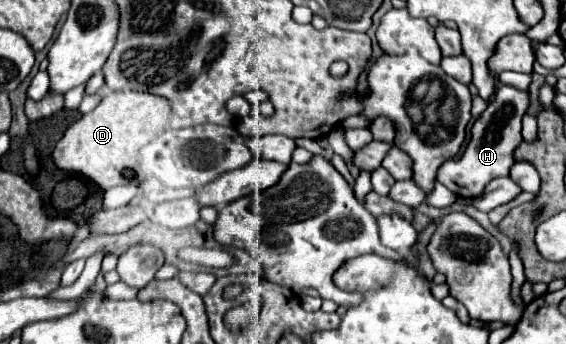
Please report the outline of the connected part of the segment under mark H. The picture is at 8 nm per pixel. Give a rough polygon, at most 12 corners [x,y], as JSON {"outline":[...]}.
{"outline":[[506,84],[438,182],[462,198],[508,176],[530,94]]}

